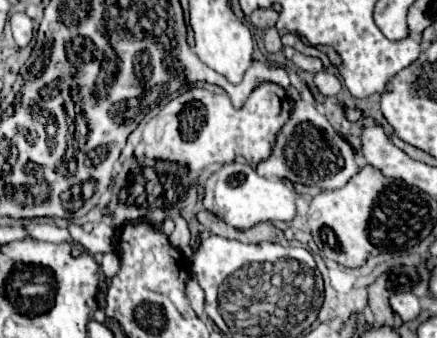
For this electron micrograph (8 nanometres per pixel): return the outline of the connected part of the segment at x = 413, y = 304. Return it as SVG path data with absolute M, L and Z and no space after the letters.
M400 292L400 294L394 294L392 300L392 310L402 318L402 322L410 322L410 320L416 320L418 314L420 314L420 302L418 302L418 296L414 296L412 292Z

